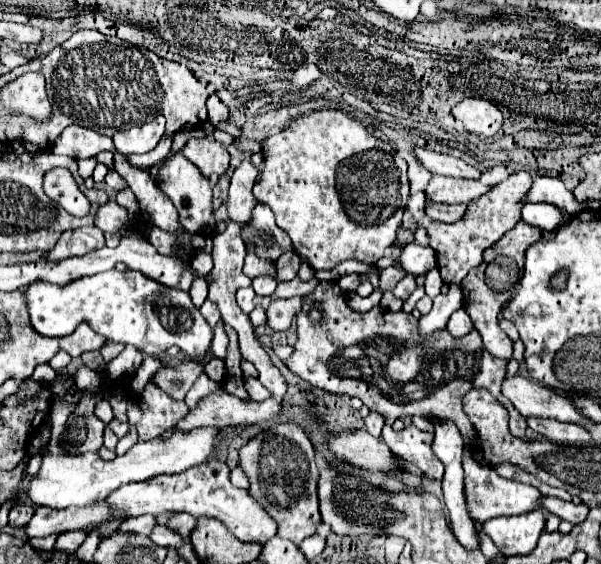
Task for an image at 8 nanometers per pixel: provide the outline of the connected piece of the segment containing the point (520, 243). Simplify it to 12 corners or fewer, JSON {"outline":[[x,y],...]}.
{"outline":[[516,223],[460,283],[464,309],[494,357],[512,359],[498,313],[542,237]]}

